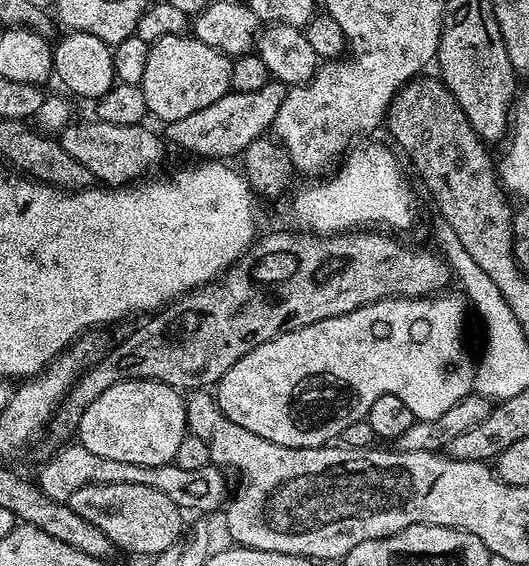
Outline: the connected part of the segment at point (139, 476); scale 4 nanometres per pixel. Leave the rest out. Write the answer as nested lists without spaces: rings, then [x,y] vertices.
[[[64,444],[57,454],[52,454],[44,462],[40,470],[38,485],[50,500],[68,502],[78,488],[86,488],[90,484],[105,486],[106,484],[146,484],[146,488],[158,488],[158,492],[166,492],[170,500],[182,512],[193,510],[196,514],[208,514],[211,510],[219,511],[225,505],[230,494],[230,482],[224,479],[225,471],[215,464],[202,468],[178,468],[174,464],[167,466],[147,466],[146,464],[129,464],[123,460],[109,460],[107,456],[98,456],[90,452],[90,448],[79,444]]]

